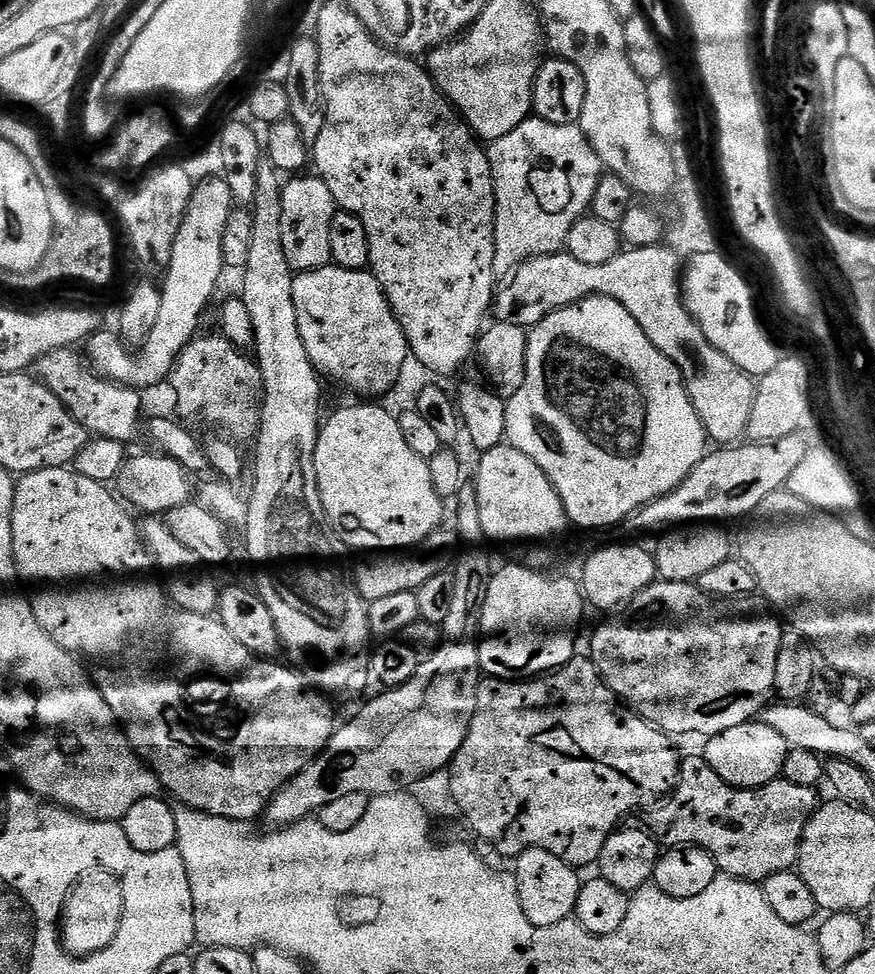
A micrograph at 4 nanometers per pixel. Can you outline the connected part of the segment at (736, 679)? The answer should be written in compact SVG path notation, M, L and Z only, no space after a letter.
M665 580L651 584L649 588L642 590L642 594L635 596L632 603L627 605L623 611L605 619L608 620L605 624L597 626L596 633L592 636L592 653L590 653L592 665L596 667L598 674L604 680L604 685L614 693L617 700L631 708L643 720L649 720L651 724L656 725L663 732L669 733L673 737L701 736L701 738L707 738L722 734L722 730L734 730L734 726L742 726L755 721L764 709L769 707L776 690L774 669L778 666L778 650L784 640L784 632L782 627L780 628L781 621L775 615L772 615L773 617L755 616L754 613L747 612L744 608L736 607L740 606L726 600L718 600L707 596L692 582L679 584L678 582Z

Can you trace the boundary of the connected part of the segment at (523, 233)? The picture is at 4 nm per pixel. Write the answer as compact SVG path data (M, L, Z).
M535 118L522 121L518 127L510 130L510 134L491 141L487 153L488 161L492 167L494 190L496 191L496 249L494 250L494 270L496 271L497 277L508 278L511 277L512 273L525 260L532 260L535 256L551 256L553 252L561 251L564 248L566 238L570 234L570 226L591 209L594 190L598 190L598 182L602 175L602 165L598 154L594 154L590 142L584 137L584 132L577 125L567 124L566 126L558 126L554 122L546 122L545 120Z

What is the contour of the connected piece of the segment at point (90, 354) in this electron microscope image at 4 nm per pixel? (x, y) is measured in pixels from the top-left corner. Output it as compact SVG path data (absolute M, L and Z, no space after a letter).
M204 178L193 187L178 238L174 238L174 250L166 269L168 277L160 288L162 307L158 309L158 322L154 322L154 330L150 330L146 342L139 345L140 353L135 356L132 353L135 351L119 335L111 336L107 330L97 332L87 341L87 359L101 376L137 390L156 388L171 377L180 351L201 331L200 319L220 284L220 275L225 275L222 234L233 211L230 186L223 178Z

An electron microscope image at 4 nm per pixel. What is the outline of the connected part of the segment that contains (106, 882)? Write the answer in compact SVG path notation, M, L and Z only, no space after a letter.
M103 870L88 872L70 890L60 916L60 942L65 952L83 958L106 950L120 929L123 909L124 895L120 881L112 873Z

